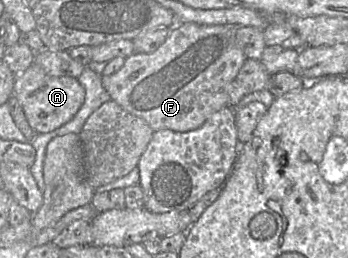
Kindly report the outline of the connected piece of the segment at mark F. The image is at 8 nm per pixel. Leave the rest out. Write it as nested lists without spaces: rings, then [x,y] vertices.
[[[177,23],[169,32],[168,37],[164,43],[152,53],[134,53],[125,59],[124,65],[114,74],[102,76],[101,82],[103,87],[111,96],[111,99],[119,104],[123,109],[129,113],[142,118],[154,130],[169,129],[175,132],[187,132],[199,128],[214,112],[229,107],[229,92],[230,84],[238,75],[244,62],[247,60],[242,49],[236,43],[234,29],[237,26],[227,25],[201,25],[197,23]]]

